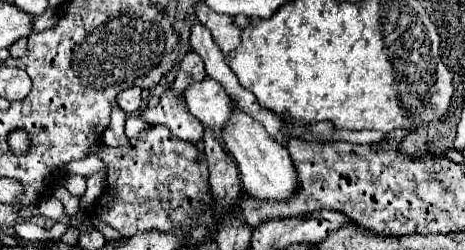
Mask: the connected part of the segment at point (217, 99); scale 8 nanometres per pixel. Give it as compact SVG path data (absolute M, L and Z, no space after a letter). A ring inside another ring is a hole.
M204 78L184 90L188 110L210 128L222 128L228 120L228 94L212 78Z

